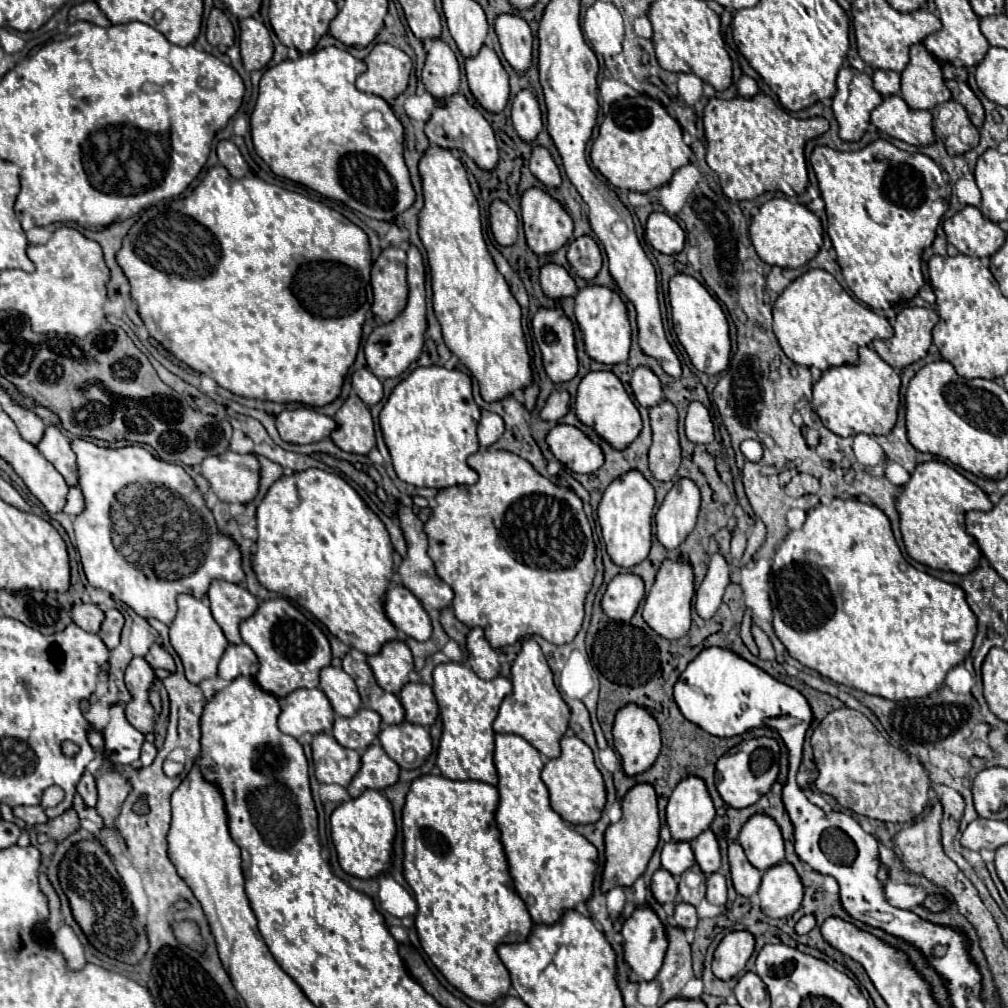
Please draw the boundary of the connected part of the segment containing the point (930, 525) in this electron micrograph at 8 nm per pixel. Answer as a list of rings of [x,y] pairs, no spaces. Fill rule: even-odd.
[[[931,460],[919,464],[909,484],[901,488],[897,496],[897,510],[901,516],[901,534],[907,554],[923,566],[935,570],[949,570],[957,574],[969,574],[977,568],[981,550],[971,534],[965,530],[965,514],[971,510],[991,510],[989,496],[959,474],[953,466]]]

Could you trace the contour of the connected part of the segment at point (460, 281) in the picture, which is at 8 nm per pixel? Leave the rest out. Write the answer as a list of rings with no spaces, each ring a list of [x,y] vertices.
[[[429,148],[419,162],[419,174],[425,196],[425,206],[419,214],[419,236],[431,266],[433,310],[441,324],[443,340],[477,378],[485,402],[509,398],[515,390],[531,386],[531,360],[521,330],[521,308],[487,250],[479,204],[469,186],[465,166],[449,150]]]

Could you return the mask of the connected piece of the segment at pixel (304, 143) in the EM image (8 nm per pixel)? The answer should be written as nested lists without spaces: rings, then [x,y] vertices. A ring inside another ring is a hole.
[[[335,46],[315,50],[299,60],[283,60],[281,64],[267,68],[259,84],[257,106],[251,114],[251,134],[257,154],[277,176],[339,200],[369,218],[393,222],[399,212],[405,212],[415,202],[407,164],[403,164],[403,124],[383,98],[355,88],[355,78],[365,70],[367,66],[363,60],[357,60],[347,50]],[[371,110],[379,110],[383,114],[387,122],[385,130],[377,132],[365,128],[363,116]]]

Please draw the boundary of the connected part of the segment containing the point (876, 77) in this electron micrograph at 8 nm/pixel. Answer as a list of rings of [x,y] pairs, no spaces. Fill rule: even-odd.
[[[875,70],[873,74],[873,88],[881,96],[893,96],[901,90],[901,74],[891,70]]]

